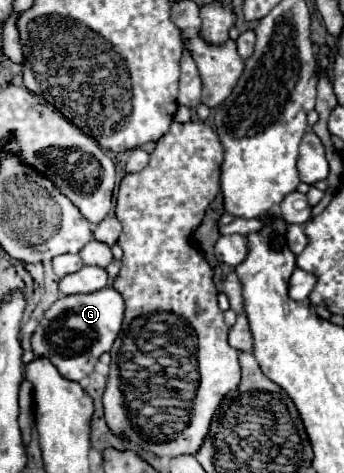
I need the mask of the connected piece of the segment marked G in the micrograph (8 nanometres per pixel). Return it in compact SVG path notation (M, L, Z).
M107 286L93 294L63 296L45 312L43 320L39 322L31 338L31 344L37 356L43 354L51 358L51 362L57 366L63 378L79 382L95 368L99 356L111 350L113 340L121 330L121 320L123 320L123 298L115 288Z

